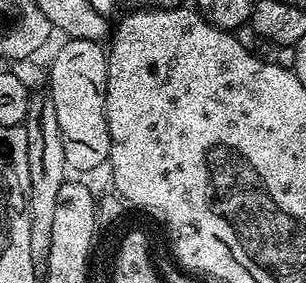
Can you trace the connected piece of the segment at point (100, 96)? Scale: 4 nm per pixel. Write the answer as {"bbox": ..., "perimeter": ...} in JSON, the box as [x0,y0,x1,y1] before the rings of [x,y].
{"bbox":[47,39,111,172],"perimeter":[[[66,39],[64,43],[54,54],[53,65],[47,68],[47,99],[55,106],[66,165],[72,171],[74,168],[77,172],[93,172],[108,161],[111,150],[111,134],[105,114],[109,58],[98,41]]]}

